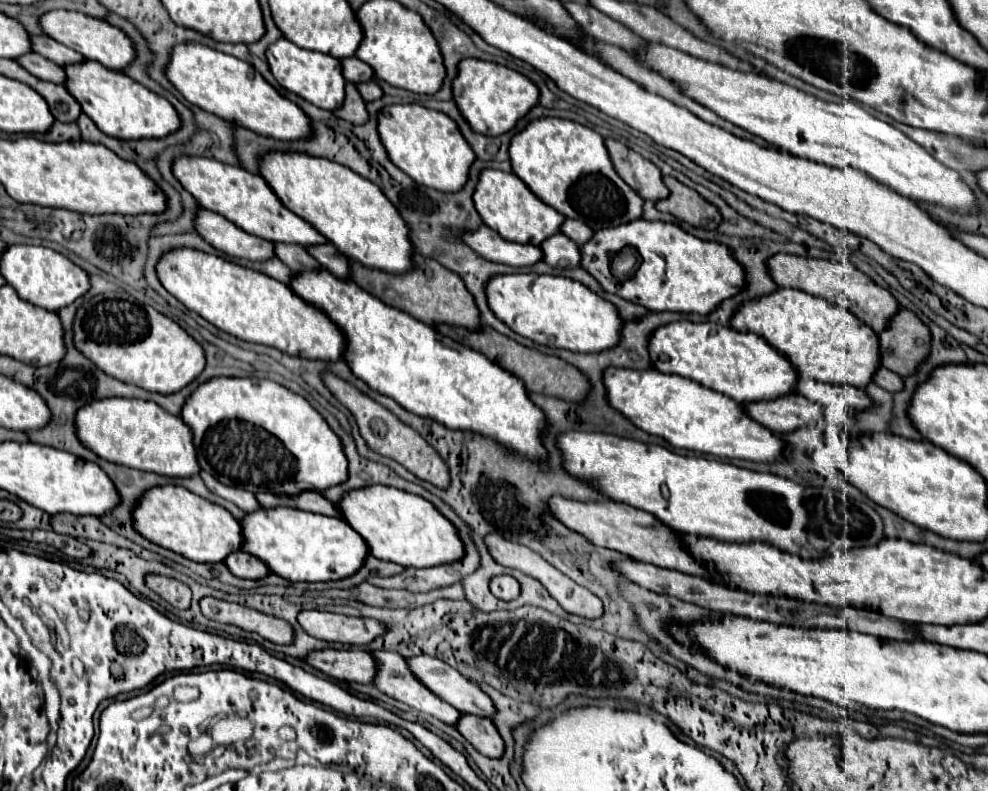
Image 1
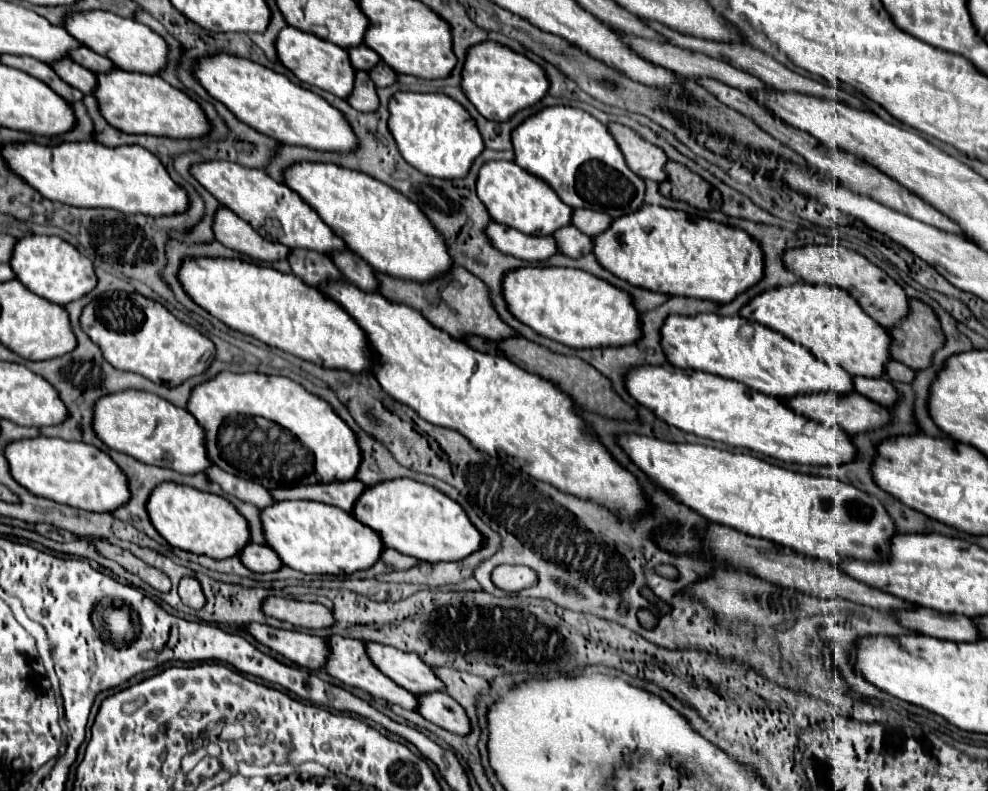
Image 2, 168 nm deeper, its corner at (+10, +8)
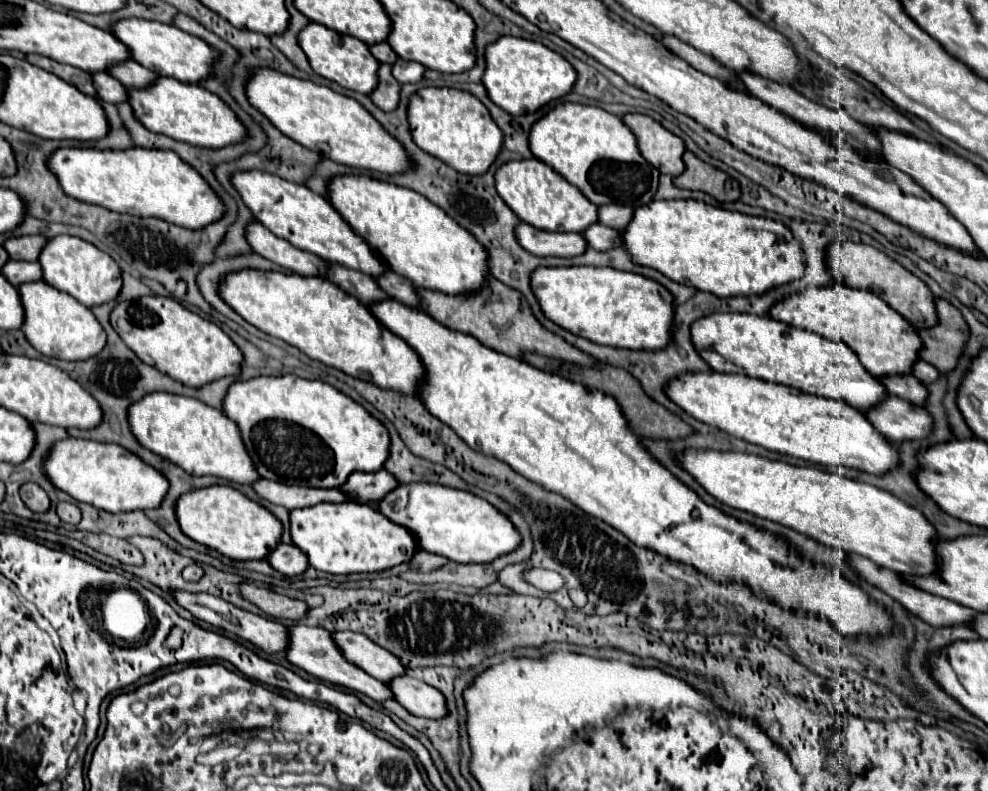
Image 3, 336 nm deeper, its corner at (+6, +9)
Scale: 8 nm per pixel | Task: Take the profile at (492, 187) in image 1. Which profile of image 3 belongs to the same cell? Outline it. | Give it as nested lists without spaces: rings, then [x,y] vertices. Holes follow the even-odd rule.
[[[522,159],[504,163],[496,171],[498,195],[518,213],[524,223],[546,231],[574,231],[582,233],[598,221],[598,205],[588,201],[572,183],[558,175],[550,165],[538,159]]]

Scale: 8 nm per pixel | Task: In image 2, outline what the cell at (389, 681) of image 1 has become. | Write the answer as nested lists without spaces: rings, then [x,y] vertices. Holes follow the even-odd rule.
[[[332,636],[328,638],[330,642],[330,662],[326,664],[326,672],[334,678],[338,678],[340,682],[344,682],[346,686],[352,686],[352,688],[360,688],[372,696],[378,696],[378,698],[384,698],[388,700],[390,704],[398,704],[406,710],[418,710],[418,698],[404,690],[402,686],[398,686],[394,680],[386,678],[386,674],[382,674],[376,664],[370,660],[366,648],[364,648],[364,642],[362,640],[354,640],[354,638],[342,638],[342,636]]]

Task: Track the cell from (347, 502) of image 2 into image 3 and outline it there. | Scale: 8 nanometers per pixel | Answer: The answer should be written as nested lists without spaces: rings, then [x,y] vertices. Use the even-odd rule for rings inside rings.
[[[386,469],[374,473],[352,473],[350,479],[342,485],[342,491],[358,503],[374,503],[386,497],[392,489],[398,487],[398,481]]]

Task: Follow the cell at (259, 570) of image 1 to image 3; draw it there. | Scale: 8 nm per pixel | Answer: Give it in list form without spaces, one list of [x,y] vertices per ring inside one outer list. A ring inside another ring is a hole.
[[[278,545],[268,555],[268,563],[288,577],[302,575],[308,569],[308,557],[296,545]]]

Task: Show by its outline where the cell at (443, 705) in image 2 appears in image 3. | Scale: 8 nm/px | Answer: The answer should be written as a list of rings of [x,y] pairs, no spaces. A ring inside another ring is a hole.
[[[408,673],[394,677],[388,683],[388,689],[392,691],[394,701],[398,701],[406,711],[416,717],[442,717],[442,713],[446,713],[442,693]]]

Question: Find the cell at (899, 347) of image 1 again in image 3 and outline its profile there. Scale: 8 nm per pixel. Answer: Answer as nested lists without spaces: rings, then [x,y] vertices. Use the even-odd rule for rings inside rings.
[[[936,299],[936,309],[938,325],[928,329],[928,335],[922,335],[924,349],[920,351],[920,359],[934,365],[940,373],[948,373],[956,367],[970,337],[970,329],[962,313],[946,299]]]

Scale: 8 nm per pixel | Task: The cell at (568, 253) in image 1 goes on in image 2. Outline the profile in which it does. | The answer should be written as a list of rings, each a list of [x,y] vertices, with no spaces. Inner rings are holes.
[[[574,226],[558,228],[552,236],[554,236],[554,240],[556,240],[558,254],[564,254],[564,256],[568,256],[568,258],[580,258],[580,256],[586,256],[586,254],[592,252],[590,236],[582,234],[582,232],[576,230]]]

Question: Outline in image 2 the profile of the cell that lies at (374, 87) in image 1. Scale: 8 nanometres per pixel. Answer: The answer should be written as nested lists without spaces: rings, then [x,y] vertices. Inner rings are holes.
[[[378,62],[370,72],[368,72],[370,80],[376,84],[376,88],[384,88],[384,86],[390,86],[396,82],[396,74],[394,70],[390,70],[384,62]]]

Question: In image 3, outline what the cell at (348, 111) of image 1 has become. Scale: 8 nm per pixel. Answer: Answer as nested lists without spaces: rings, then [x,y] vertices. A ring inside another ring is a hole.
[[[382,63],[380,65],[380,83],[378,83],[378,89],[374,89],[374,93],[370,93],[372,101],[378,107],[382,107],[384,111],[392,111],[392,109],[398,107],[400,89],[402,89],[402,85],[394,79],[392,65]]]

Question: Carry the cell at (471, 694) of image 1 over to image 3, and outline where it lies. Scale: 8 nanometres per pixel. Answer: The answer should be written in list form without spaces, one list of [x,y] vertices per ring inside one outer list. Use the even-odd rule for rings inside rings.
[[[336,631],[332,633],[332,641],[342,651],[346,661],[382,683],[390,681],[390,677],[396,677],[398,673],[404,673],[398,657],[386,653],[386,649],[380,645],[374,645],[366,635],[354,631]]]

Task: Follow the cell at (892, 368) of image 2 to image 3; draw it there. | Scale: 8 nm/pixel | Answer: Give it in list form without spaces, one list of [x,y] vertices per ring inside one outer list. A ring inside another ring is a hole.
[[[922,359],[914,363],[912,373],[914,373],[914,377],[916,377],[916,379],[924,381],[926,385],[928,385],[928,383],[934,383],[934,381],[940,377],[940,371],[938,371],[938,369],[934,369],[934,365],[930,365],[930,363],[922,361]]]

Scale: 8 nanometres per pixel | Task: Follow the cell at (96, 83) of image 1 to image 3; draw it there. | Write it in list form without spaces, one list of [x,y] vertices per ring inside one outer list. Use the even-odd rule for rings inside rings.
[[[160,77],[148,89],[130,89],[130,105],[138,121],[142,121],[142,125],[148,125],[150,131],[174,137],[176,141],[184,141],[196,147],[218,149],[226,145],[236,145],[248,135],[242,121],[218,95],[200,85],[180,83],[170,77]]]

